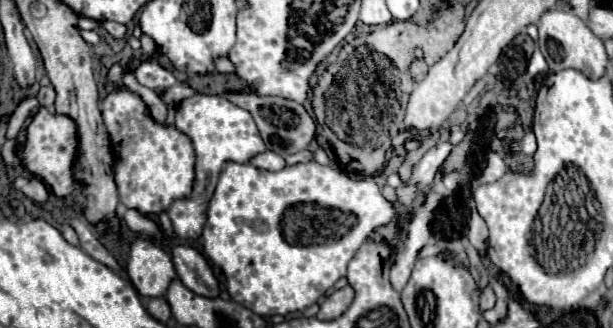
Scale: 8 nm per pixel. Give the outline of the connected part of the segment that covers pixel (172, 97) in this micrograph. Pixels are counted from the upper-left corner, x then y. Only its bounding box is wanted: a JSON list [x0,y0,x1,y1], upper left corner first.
[163,83,197,103]

